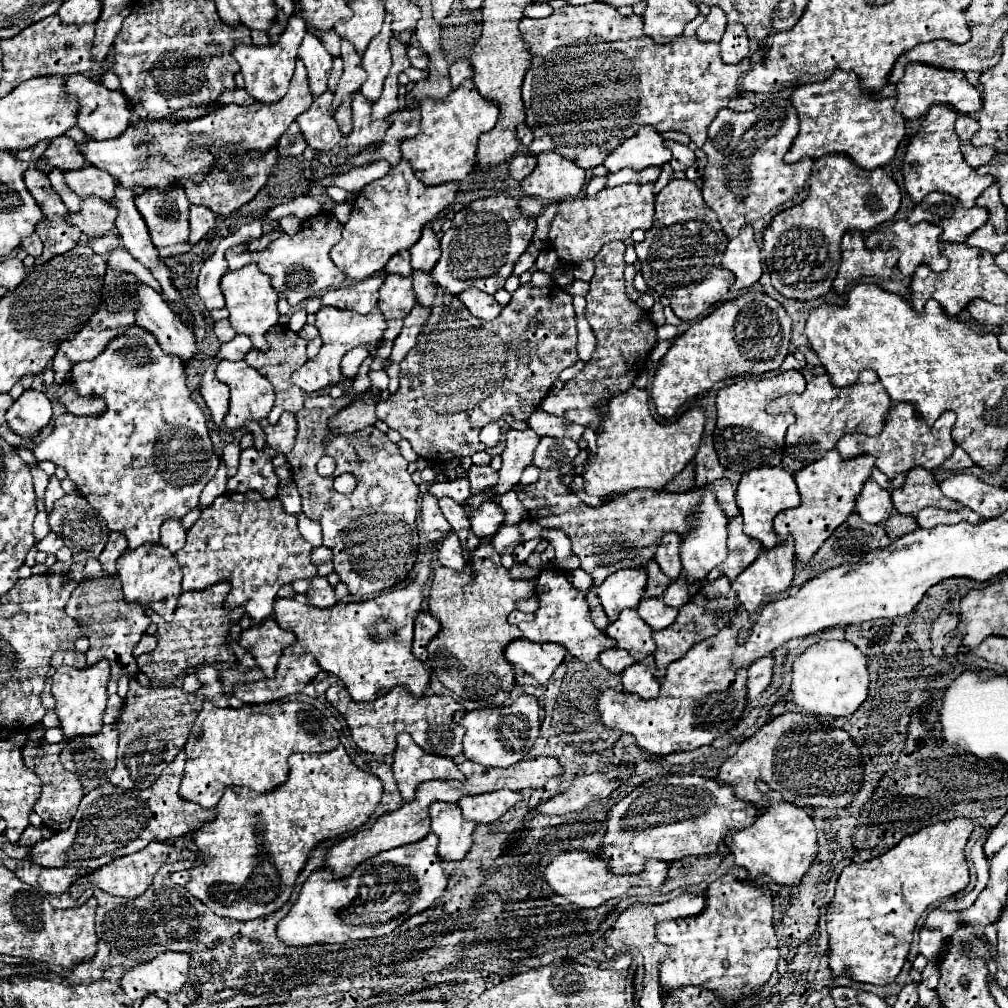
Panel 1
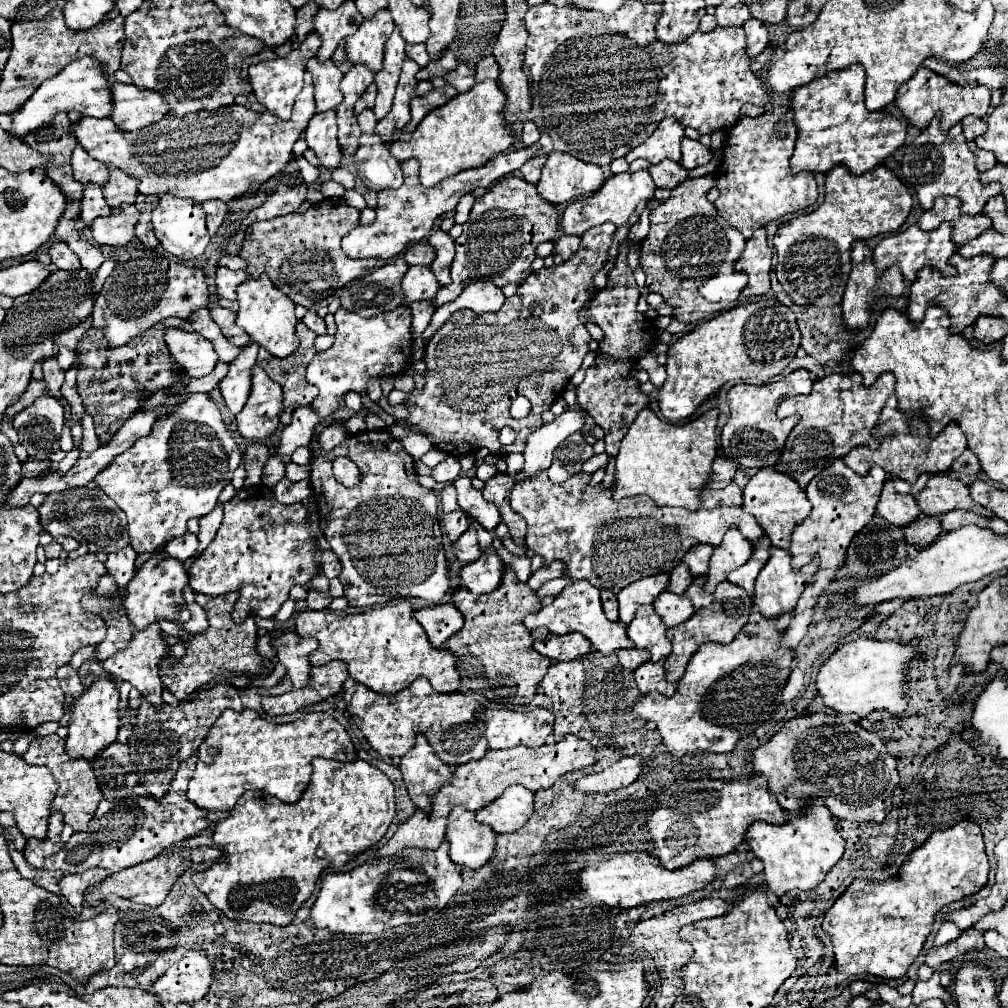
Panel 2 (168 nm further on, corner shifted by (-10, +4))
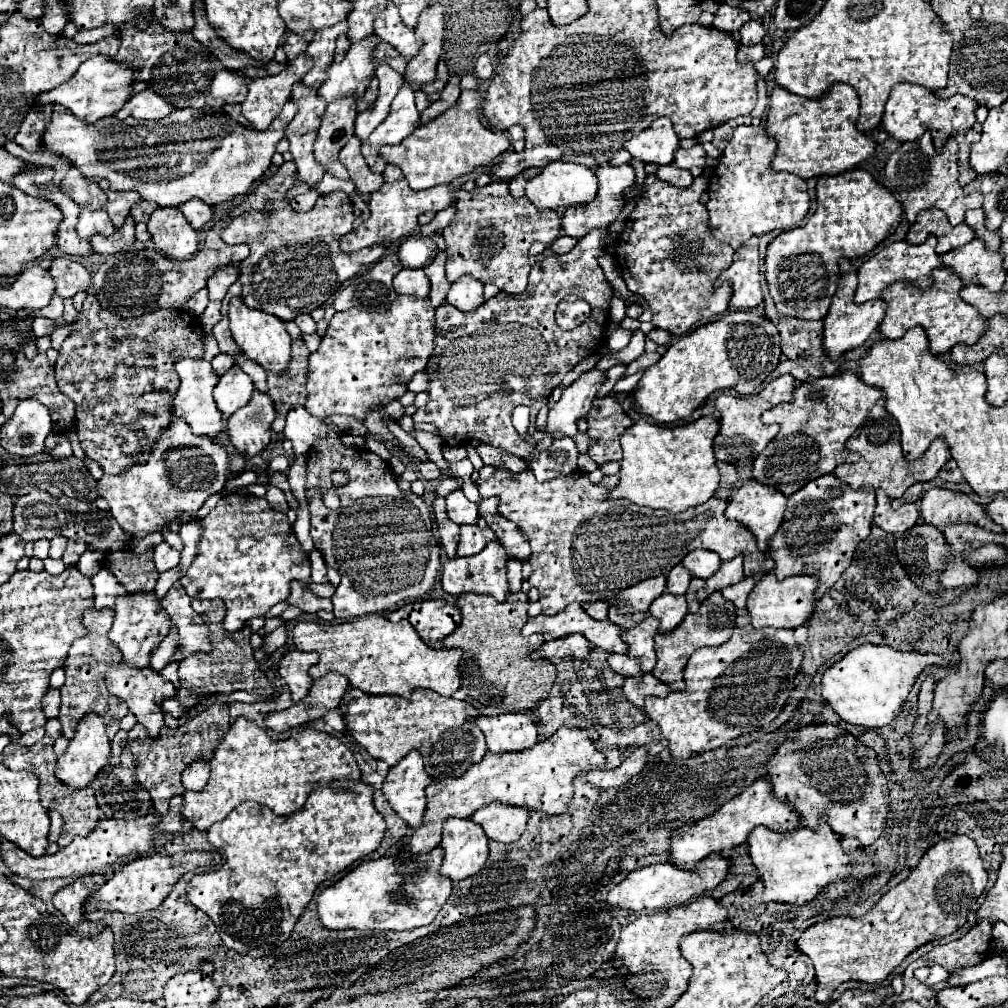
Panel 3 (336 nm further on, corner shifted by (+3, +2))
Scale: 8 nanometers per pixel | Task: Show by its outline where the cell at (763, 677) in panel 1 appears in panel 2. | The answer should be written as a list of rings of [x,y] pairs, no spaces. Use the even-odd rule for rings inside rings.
[[[838,459],[830,467],[822,469],[822,473],[818,473],[818,477],[814,477],[814,481],[810,481],[810,485],[806,487],[806,497],[812,503],[812,511],[800,525],[796,525],[792,533],[792,545],[788,551],[792,555],[792,567],[804,567],[814,557],[820,557],[822,569],[816,573],[814,583],[808,585],[804,595],[800,597],[798,609],[792,615],[792,625],[784,631],[784,645],[796,647],[806,635],[808,625],[812,623],[812,613],[818,603],[818,597],[824,593],[826,585],[836,577],[836,571],[846,563],[848,545],[872,521],[884,481],[886,473],[878,467],[874,467],[866,477],[858,477],[850,467],[844,465],[842,459]]]

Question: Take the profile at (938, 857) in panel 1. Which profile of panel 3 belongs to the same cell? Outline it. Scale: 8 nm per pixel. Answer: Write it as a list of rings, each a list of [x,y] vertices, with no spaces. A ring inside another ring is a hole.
[[[953,833],[945,839],[939,839],[939,843],[935,843],[933,847],[927,849],[927,853],[919,859],[917,867],[911,869],[909,877],[905,881],[901,881],[897,887],[889,889],[865,915],[861,917],[833,917],[833,921],[839,921],[839,927],[845,929],[847,925],[847,933],[843,935],[851,935],[855,933],[855,941],[861,941],[861,933],[869,933],[869,937],[863,941],[865,943],[845,943],[841,941],[841,935],[837,929],[815,929],[815,925],[811,925],[809,929],[803,931],[803,935],[797,941],[797,949],[803,951],[805,955],[809,955],[809,959],[815,965],[815,979],[817,979],[817,993],[815,993],[815,1001],[823,1003],[825,995],[831,995],[841,983],[853,979],[853,981],[865,981],[865,983],[881,983],[889,977],[889,973],[917,947],[921,947],[927,941],[933,939],[941,939],[953,931],[957,931],[965,921],[967,921],[967,913],[971,911],[971,901],[975,901],[983,889],[987,885],[987,871],[983,867],[983,861],[979,857],[977,845],[973,839],[969,839],[967,835],[961,833]]]

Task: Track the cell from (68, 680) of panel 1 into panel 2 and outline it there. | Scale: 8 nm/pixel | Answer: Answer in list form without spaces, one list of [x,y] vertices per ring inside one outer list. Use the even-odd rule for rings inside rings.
[[[98,679],[92,683],[92,687],[82,693],[74,701],[72,707],[72,719],[68,725],[68,737],[66,737],[66,753],[72,759],[88,759],[92,761],[102,749],[112,745],[118,737],[120,721],[118,721],[118,689],[116,683],[110,679]]]

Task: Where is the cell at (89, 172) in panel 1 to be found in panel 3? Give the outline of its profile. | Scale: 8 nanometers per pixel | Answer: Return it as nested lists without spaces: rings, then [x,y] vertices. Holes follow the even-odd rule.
[[[107,189],[107,205],[105,205],[105,211],[109,213],[111,221],[115,227],[121,227],[125,217],[129,215],[131,207],[135,203],[141,201],[141,197],[135,193],[135,191],[129,191],[129,193],[123,193],[123,191],[111,191]]]

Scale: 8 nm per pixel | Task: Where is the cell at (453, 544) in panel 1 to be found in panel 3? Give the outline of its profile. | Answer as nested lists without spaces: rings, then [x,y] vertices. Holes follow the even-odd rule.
[[[477,525],[461,527],[461,539],[457,547],[457,557],[469,557],[481,551],[489,541],[495,541],[495,533],[491,529],[479,529]]]

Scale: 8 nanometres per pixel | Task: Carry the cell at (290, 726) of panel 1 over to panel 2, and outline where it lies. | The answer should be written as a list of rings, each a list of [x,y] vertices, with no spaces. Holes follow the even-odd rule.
[[[226,709],[218,717],[218,721],[212,725],[210,735],[206,737],[204,745],[200,747],[198,763],[196,763],[196,769],[190,779],[190,787],[188,787],[186,795],[194,805],[198,805],[200,809],[208,809],[208,811],[230,811],[236,805],[236,801],[240,799],[240,795],[250,789],[266,791],[268,795],[274,795],[284,803],[296,803],[296,801],[300,801],[302,793],[306,791],[306,787],[310,783],[314,757],[326,757],[326,759],[344,761],[344,763],[356,759],[356,751],[354,751],[350,735],[330,715],[306,713],[306,719],[302,719],[302,721],[294,721],[288,725],[274,725],[274,723],[268,723],[266,719],[262,719],[252,709],[244,709],[240,713]]]

